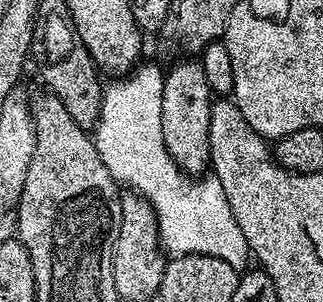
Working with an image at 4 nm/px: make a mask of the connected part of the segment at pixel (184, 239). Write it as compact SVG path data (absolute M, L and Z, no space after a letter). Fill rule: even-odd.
M144 63L132 73L114 78L113 84L104 88L101 112L91 131L99 157L118 184L125 186L126 183L130 192L141 195L153 207L157 215L160 246L170 256L219 257L232 267L244 268L244 263L250 262L251 252L247 237L243 237L243 229L239 229L239 221L235 221L235 213L231 213L227 193L223 193L223 185L219 185L215 177L209 177L209 187L195 185L193 179L186 175L171 157L163 141L165 71L153 63ZM201 189L209 189L211 205L199 205L199 209L209 209L211 217L199 215L197 219L195 215L189 215L189 205L185 205L185 199L197 199L195 193L201 193Z

